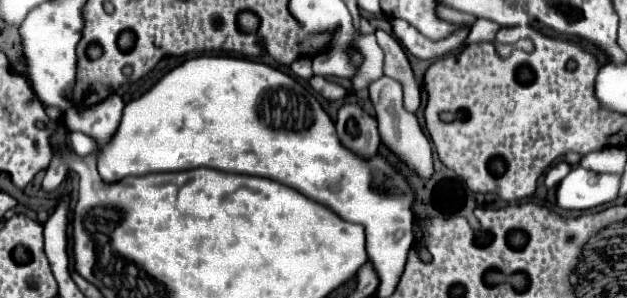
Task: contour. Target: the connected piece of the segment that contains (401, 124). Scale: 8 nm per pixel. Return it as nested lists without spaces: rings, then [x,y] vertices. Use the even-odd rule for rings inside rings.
[[[381,77],[379,81],[373,83],[373,87],[369,87],[371,93],[371,103],[377,111],[377,121],[379,121],[379,137],[381,143],[401,161],[405,163],[415,175],[419,175],[421,179],[431,179],[433,177],[433,151],[431,151],[431,143],[425,137],[425,133],[421,131],[417,117],[413,113],[405,113],[401,99],[403,99],[403,85],[391,77]]]

